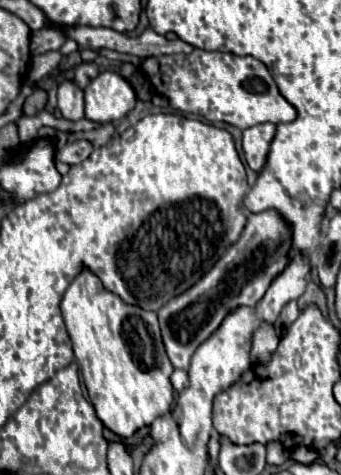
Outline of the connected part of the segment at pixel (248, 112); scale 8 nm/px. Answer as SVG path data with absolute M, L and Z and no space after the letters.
M192 50L192 54L150 56L140 64L154 90L168 98L170 106L178 112L204 116L210 122L226 122L240 130L262 122L292 122L296 110L288 104L266 66L252 56L234 56L224 52Z

